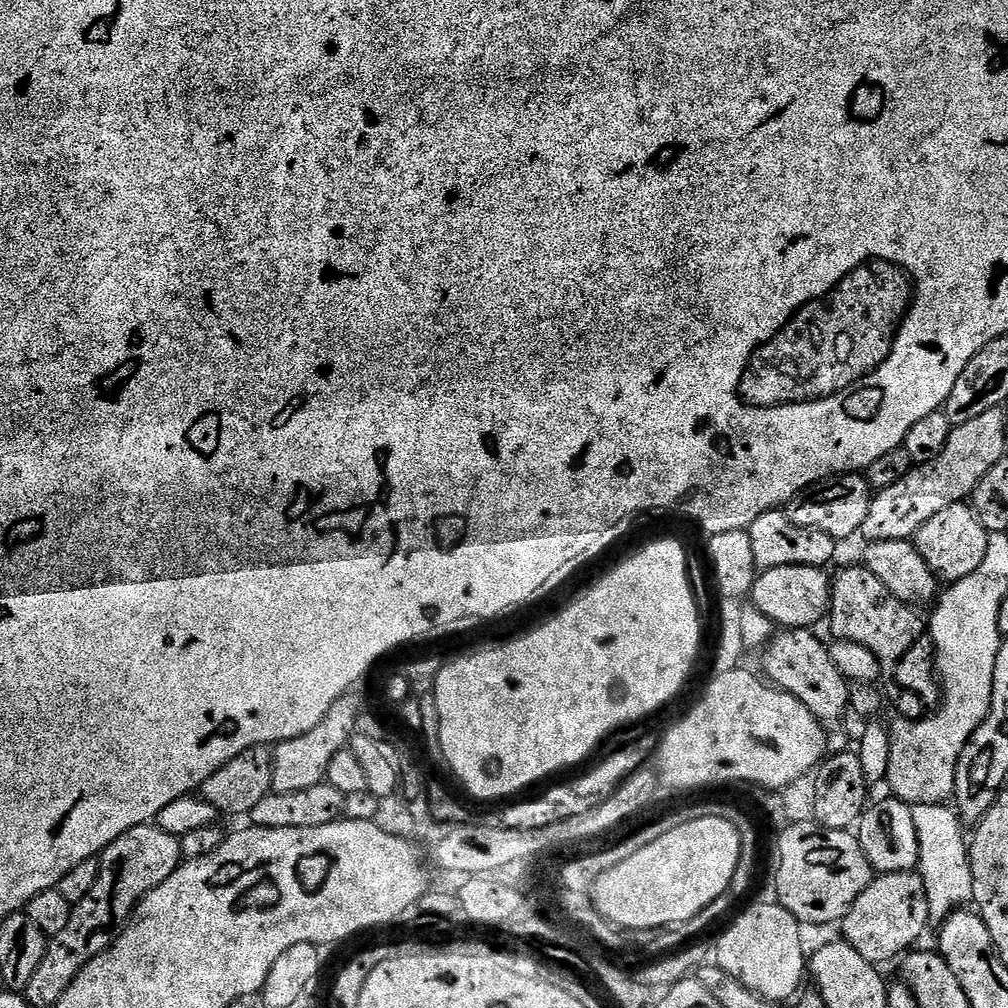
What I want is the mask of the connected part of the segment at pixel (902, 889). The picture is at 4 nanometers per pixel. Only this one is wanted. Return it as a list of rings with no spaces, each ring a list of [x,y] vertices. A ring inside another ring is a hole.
[[[919,871],[886,872],[877,875],[870,886],[858,894],[858,902],[844,915],[842,936],[866,962],[884,966],[887,960],[903,957],[919,945],[916,943],[930,928],[929,914],[926,885]]]

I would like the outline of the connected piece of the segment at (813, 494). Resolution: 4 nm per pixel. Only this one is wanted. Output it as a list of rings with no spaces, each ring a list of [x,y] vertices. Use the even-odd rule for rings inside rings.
[[[846,472],[827,480],[821,480],[818,484],[811,484],[803,492],[799,492],[793,500],[788,501],[786,511],[790,522],[798,522],[798,526],[810,526],[814,530],[822,530],[834,537],[837,542],[844,542],[847,536],[852,536],[855,532],[857,535],[863,529],[866,522],[866,514],[870,514],[873,495],[874,489],[869,484],[867,475]]]

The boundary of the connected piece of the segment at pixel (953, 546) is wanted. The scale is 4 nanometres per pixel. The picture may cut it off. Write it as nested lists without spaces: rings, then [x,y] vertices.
[[[961,502],[946,506],[919,528],[914,537],[914,547],[944,582],[955,582],[966,578],[966,574],[974,574],[978,566],[982,566],[982,558],[986,558],[989,538],[988,527],[976,515],[971,503]]]

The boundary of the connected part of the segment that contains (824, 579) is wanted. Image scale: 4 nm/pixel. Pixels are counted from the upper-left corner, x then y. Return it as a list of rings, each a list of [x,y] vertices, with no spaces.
[[[778,566],[765,568],[759,573],[750,593],[757,611],[772,620],[773,625],[784,630],[811,629],[820,619],[829,615],[832,606],[832,580],[824,568],[810,566]]]

